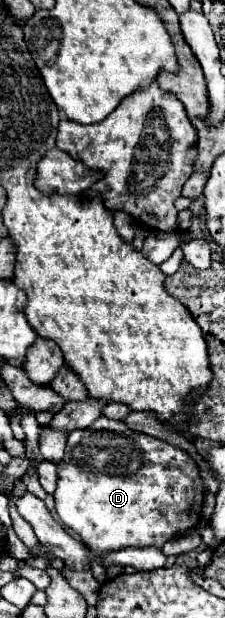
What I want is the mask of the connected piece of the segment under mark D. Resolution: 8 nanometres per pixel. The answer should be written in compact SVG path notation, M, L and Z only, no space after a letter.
M100 416L90 428L86 430L74 430L68 434L68 442L66 442L66 450L64 450L64 458L62 462L56 464L58 468L58 488L54 492L54 500L56 500L56 512L60 516L60 520L70 528L74 530L82 542L98 556L102 554L108 554L108 552L118 552L118 550L124 550L124 548L146 548L146 546L156 546L156 548L162 548L168 540L172 540L174 536L194 528L200 520L200 508L202 508L202 502L204 502L204 488L202 488L202 482L200 480L192 480L194 476L198 476L198 468L194 464L194 460L180 448L176 446L170 446L158 438L152 438L148 434L142 434L142 432L136 432L136 430L130 430L124 422L118 422L118 420L108 420L104 416Z

